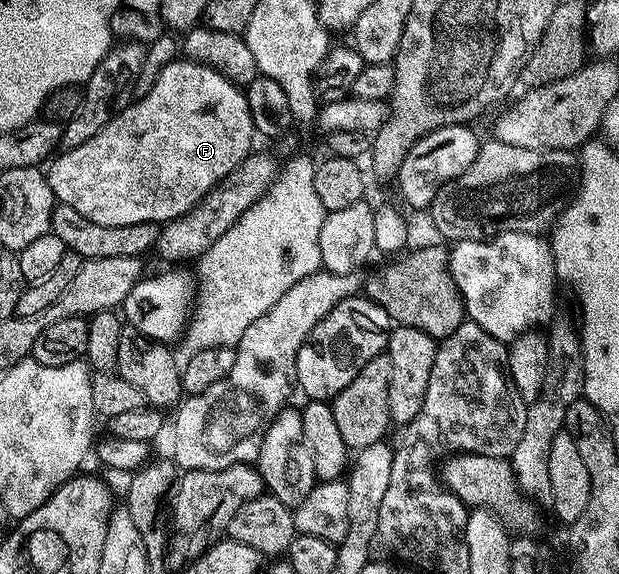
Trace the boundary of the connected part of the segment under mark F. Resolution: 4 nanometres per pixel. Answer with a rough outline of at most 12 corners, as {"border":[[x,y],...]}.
{"border":[[174,59],[59,152],[59,204],[177,222],[249,154],[247,94]]}

